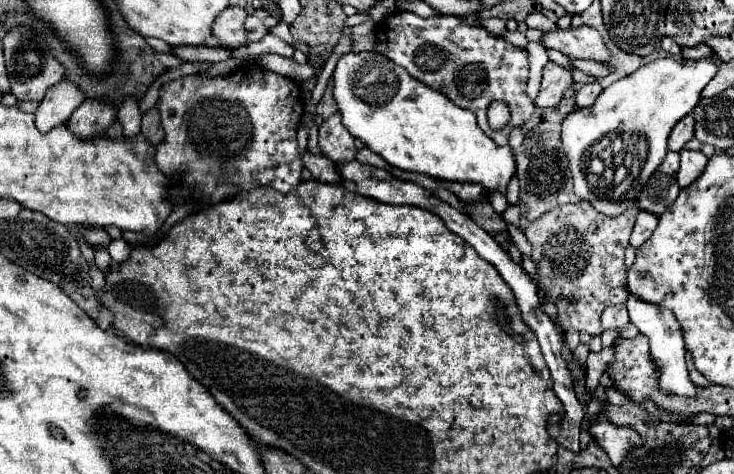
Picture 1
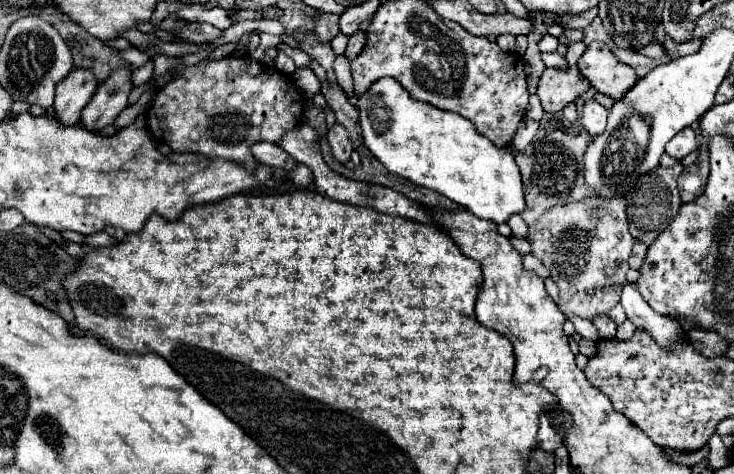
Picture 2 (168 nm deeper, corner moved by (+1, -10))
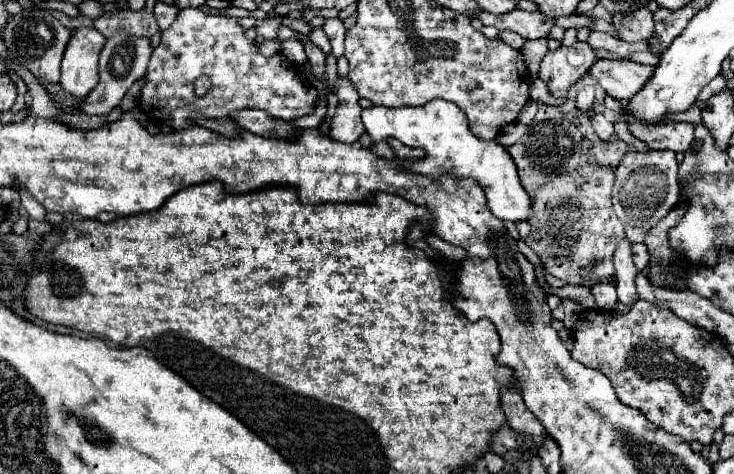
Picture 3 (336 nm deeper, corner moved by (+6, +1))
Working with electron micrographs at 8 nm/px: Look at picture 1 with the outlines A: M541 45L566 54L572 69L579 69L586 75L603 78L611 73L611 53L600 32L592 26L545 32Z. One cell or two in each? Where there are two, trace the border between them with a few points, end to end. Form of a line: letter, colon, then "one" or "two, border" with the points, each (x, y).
A: two, border (570, 58), (590, 59), (611, 65)

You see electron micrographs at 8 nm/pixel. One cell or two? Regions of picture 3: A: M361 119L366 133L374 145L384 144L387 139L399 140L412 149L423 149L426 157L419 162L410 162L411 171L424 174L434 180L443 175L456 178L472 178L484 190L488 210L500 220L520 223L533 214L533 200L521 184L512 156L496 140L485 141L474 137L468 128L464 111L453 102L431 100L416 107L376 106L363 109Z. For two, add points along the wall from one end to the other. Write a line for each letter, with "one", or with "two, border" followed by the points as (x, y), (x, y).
A: one

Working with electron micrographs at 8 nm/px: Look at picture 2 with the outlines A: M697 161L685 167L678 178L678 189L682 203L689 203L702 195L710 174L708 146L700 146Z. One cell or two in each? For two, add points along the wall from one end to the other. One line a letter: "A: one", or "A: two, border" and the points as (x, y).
A: one

